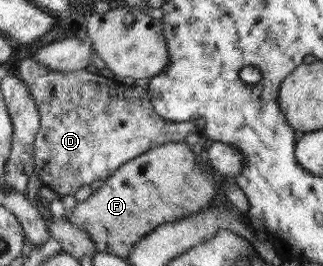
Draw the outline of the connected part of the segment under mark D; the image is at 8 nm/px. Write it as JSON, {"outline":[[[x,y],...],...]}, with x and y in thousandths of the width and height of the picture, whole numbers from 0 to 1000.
{"outline":[[[93,214],[65,226],[59,241],[59,293],[71,301],[77,320],[84,320],[84,335],[96,342],[96,357],[102,357],[102,372],[108,372],[108,387],[115,387],[121,432],[127,432],[127,481],[121,481],[108,534],[102,534],[102,583],[108,583],[108,647],[102,647],[102,654],[118,662],[133,699],[158,707],[158,714],[167,714],[167,722],[189,744],[211,729],[226,737],[232,722],[238,722],[251,699],[263,699],[263,692],[279,695],[285,684],[294,684],[294,677],[337,669],[337,662],[350,654],[350,643],[362,639],[362,632],[387,617],[387,609],[480,556],[483,549],[498,549],[517,538],[570,534],[585,504],[607,496],[601,455],[536,459],[533,451],[498,444],[498,432],[486,429],[480,410],[474,410],[455,335],[409,316],[399,305],[353,293],[325,271],[282,274],[272,271],[266,256],[207,271],[158,267],[158,259],[133,252],[121,229],[108,229],[102,214]]]}

